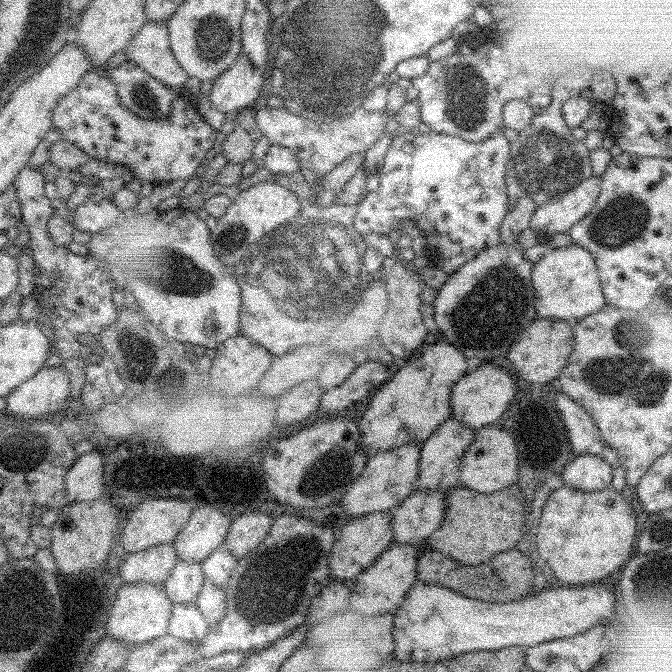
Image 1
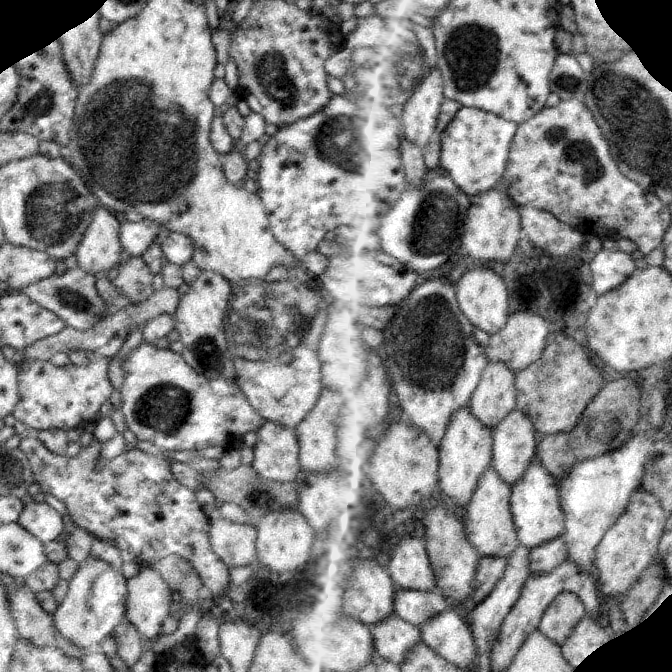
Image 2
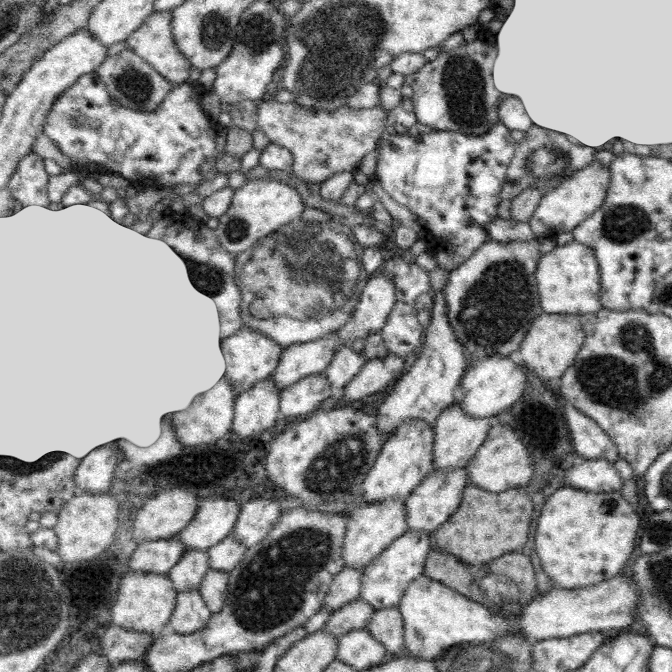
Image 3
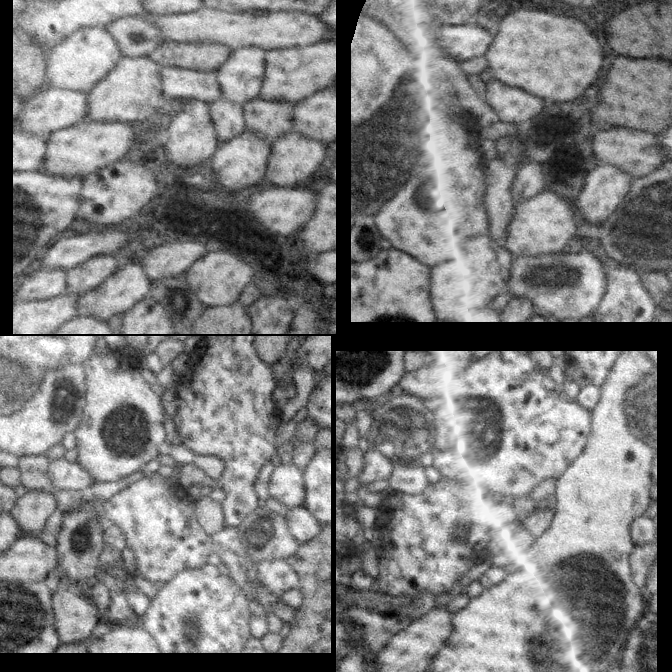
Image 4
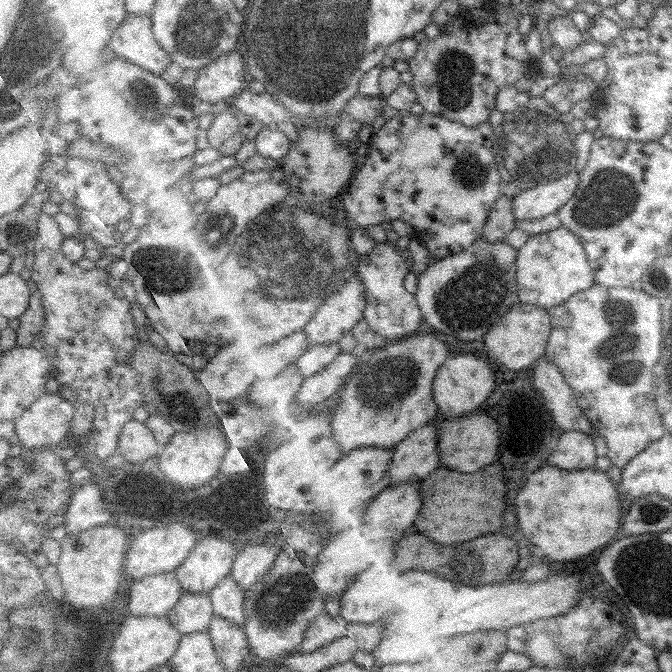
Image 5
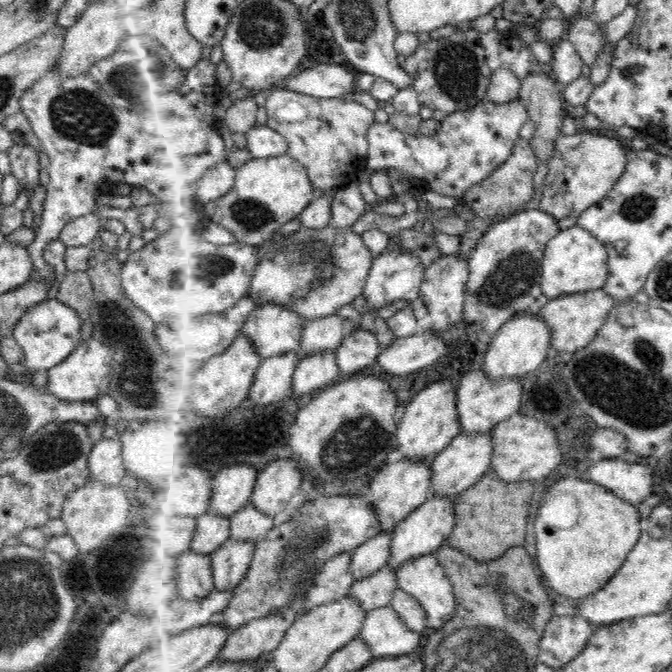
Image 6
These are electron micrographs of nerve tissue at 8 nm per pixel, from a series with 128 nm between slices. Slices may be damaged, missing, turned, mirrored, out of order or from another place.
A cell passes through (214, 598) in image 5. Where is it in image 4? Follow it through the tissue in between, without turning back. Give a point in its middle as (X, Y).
(226, 115)

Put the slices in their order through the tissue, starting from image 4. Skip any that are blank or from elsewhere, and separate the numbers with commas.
4, 2, 5, 1, 3, 6

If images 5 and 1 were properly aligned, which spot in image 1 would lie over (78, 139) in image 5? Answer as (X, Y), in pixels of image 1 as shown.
(79, 141)

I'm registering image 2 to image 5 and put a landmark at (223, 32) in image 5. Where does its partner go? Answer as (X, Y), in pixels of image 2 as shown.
(72, 194)

